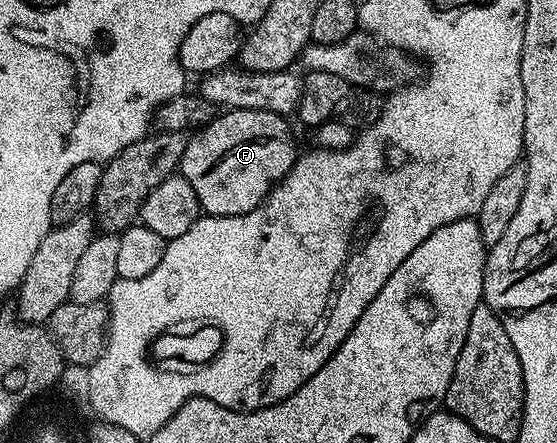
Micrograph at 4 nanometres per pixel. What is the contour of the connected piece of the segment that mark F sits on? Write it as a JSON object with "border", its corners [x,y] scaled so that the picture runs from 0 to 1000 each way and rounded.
{"border":[[[402,248],[386,271],[372,275],[339,309],[334,343],[323,363],[321,395],[332,402],[355,442],[355,460],[368,485],[427,488],[463,470],[476,442],[521,388],[531,366],[535,336],[504,260],[469,248]]]}

